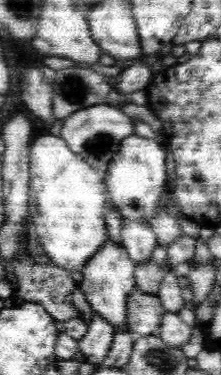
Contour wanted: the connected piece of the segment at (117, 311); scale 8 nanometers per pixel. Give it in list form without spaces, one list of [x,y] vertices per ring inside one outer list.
[[[109,240],[80,270],[83,278],[78,285],[92,306],[93,312],[109,321],[115,330],[126,329],[126,302],[130,292],[136,289],[135,269],[136,262],[129,257],[127,250]]]

